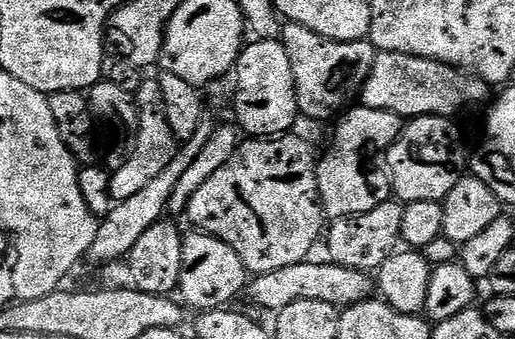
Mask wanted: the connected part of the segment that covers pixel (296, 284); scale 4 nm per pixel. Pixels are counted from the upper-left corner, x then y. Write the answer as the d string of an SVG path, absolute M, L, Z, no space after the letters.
M307 259L292 267L280 267L280 271L263 273L249 282L248 294L258 305L277 311L296 303L300 299L320 299L320 303L332 303L339 307L363 304L372 293L372 277L361 269L349 269L333 263L317 265L314 259Z

